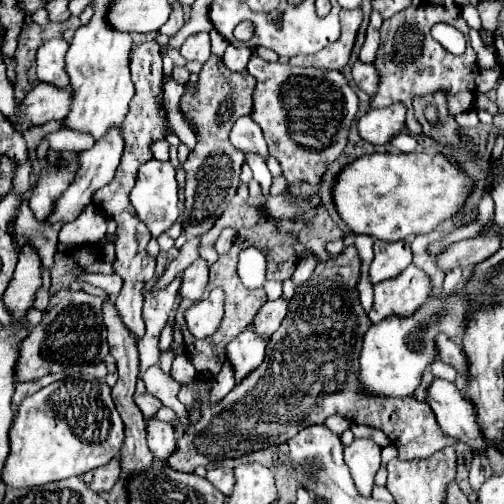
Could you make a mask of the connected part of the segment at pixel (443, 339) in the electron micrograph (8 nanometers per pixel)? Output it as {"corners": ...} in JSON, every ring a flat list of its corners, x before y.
{"corners":[[438,336,438,338,436,338,436,346,438,346,438,348,436,348,436,350,438,350,438,358,440,358,442,362,454,366,454,368,458,370,458,374,466,376,466,366,468,366,468,362,466,362,466,358,464,358,462,348,460,348,456,342,452,342,448,336]]}

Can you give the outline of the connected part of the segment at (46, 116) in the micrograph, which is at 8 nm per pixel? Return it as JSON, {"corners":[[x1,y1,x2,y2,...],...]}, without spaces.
{"corners":[[36,84,18,106,18,114,12,120,16,132,26,132,34,126,42,126,50,120,62,120,68,114,70,90,60,90,52,84]]}

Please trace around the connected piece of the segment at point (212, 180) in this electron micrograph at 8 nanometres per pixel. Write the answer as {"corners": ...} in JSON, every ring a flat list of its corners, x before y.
{"corners":[[216,54,202,66,196,84,184,84,184,94,180,100,180,110,190,116,198,128,198,144,190,152,186,170,186,200,184,200,184,234,188,238,206,234,226,206,232,202,236,188,240,186,240,166,244,164,244,154,236,150,228,134,240,116,252,112,252,92,256,80,248,72,232,72,226,68,224,60]]}

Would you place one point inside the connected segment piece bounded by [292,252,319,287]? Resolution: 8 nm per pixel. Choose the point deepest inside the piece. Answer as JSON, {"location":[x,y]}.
{"location":[307,264]}

